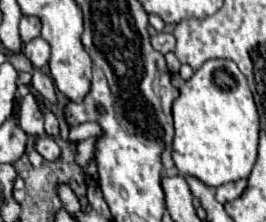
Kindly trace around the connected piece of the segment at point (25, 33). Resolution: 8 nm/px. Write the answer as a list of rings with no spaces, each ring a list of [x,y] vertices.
[[[22,17],[20,19],[20,39],[26,43],[26,41],[32,41],[34,37],[40,35],[40,21],[36,17]]]

